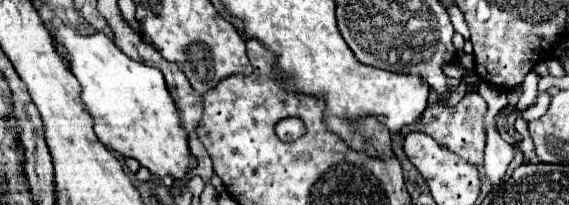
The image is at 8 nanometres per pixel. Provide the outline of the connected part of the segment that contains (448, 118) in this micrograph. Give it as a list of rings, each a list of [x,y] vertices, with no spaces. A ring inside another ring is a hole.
[[[467,93],[455,107],[447,107],[445,103],[433,103],[427,105],[421,119],[399,133],[399,137],[405,137],[409,131],[423,131],[431,135],[439,145],[459,153],[463,159],[469,159],[477,167],[483,167],[483,149],[485,149],[485,129],[483,129],[483,113],[487,111],[487,105],[479,93]]]

